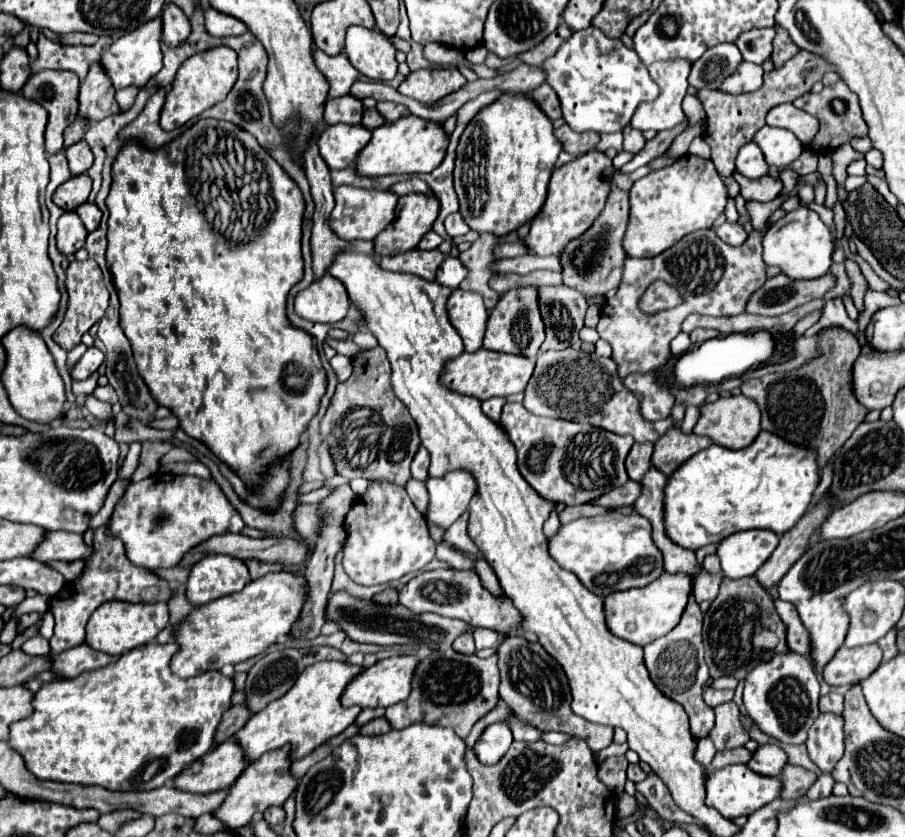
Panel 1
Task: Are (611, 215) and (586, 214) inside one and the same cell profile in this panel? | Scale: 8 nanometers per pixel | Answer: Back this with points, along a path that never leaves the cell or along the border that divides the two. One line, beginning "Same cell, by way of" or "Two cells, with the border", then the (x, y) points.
Two cells, with the border (558, 256), (561, 256), (562, 250), (565, 249), (567, 243), (585, 233), (593, 224), (593, 221), (599, 217), (603, 207), (605, 207), (611, 183)

